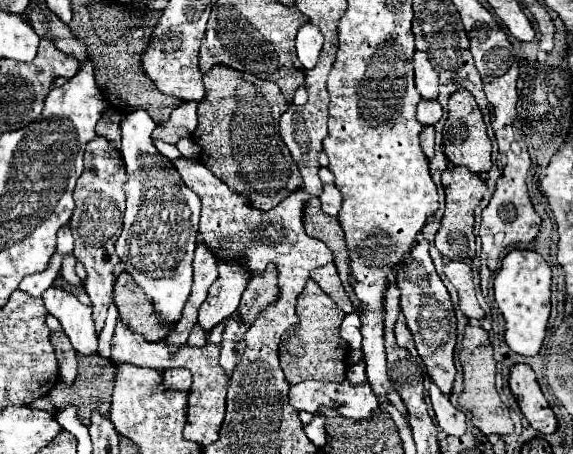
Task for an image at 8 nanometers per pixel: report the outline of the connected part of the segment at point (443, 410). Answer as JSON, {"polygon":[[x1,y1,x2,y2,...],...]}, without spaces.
{"polygon":[[431,384,429,388,429,398,431,398,431,406,435,410,435,418,439,428,449,434,449,436,463,436,465,434,465,414,455,408,449,398,439,392,439,388,435,384]]}

